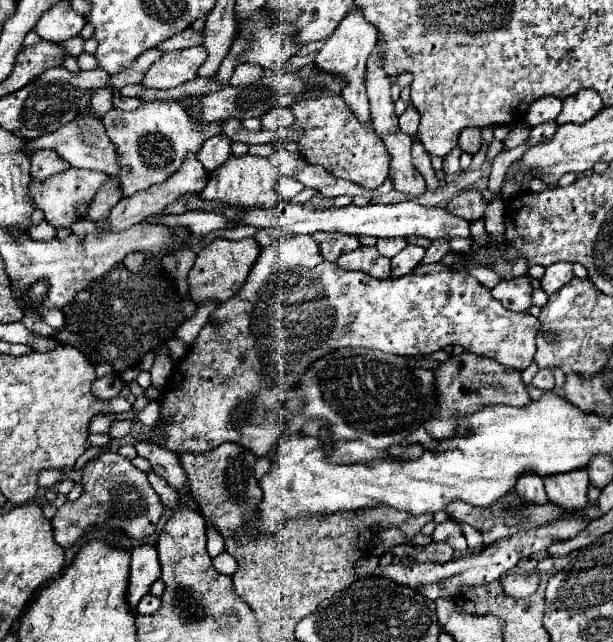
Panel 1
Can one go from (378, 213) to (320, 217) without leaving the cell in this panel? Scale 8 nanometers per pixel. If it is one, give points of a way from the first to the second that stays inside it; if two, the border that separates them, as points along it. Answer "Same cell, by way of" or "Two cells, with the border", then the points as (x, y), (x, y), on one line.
Same cell, by way of (349, 220)

